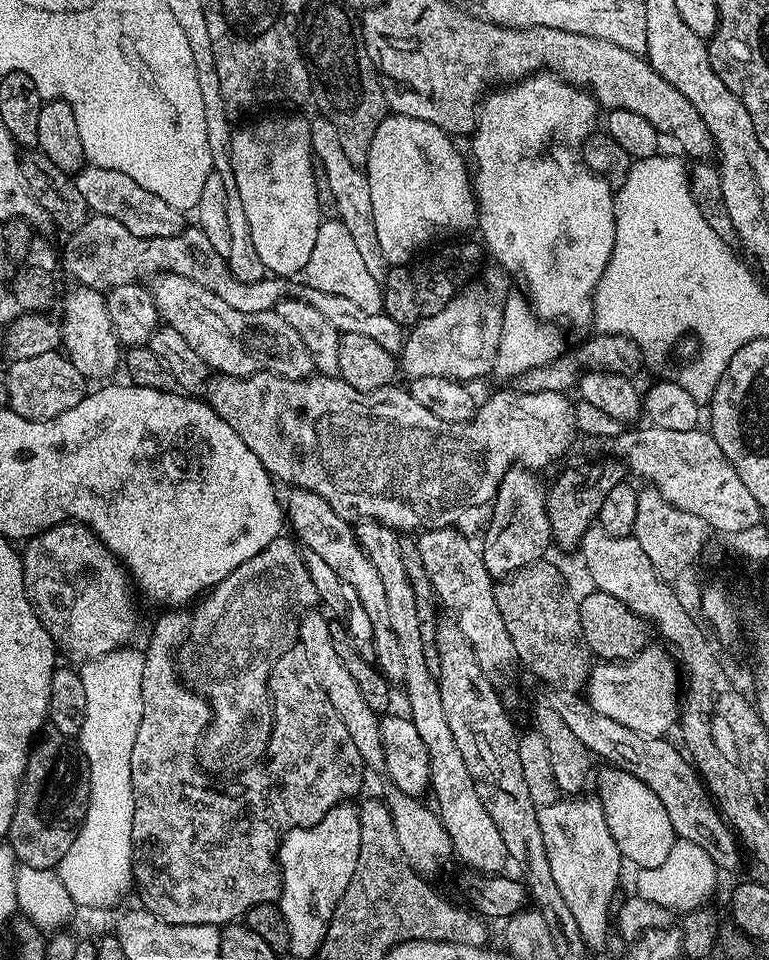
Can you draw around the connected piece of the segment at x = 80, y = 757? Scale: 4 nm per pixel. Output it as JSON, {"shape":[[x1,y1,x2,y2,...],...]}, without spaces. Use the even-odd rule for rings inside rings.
{"shape":[[45,731,33,743,28,753,24,777,20,779,20,793,16,799,14,818,10,822,10,830,8,831,7,843,12,846,17,861,35,868,55,869,57,864,62,862,62,858,65,857,71,843,74,842,80,827,83,826,89,794,88,764,80,748,61,732]]}

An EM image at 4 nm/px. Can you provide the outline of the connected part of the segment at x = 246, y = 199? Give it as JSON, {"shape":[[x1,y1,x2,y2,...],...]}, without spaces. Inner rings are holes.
{"shape":[[268,114,265,120,256,120,245,128,237,127,232,133,232,145,230,146,230,162,234,166,234,182,238,186,238,198,242,198,242,210,246,210,246,222,250,226,250,234,254,238,254,250,258,250,258,258,262,258,262,266,273,277,296,278,303,273,306,262,310,262,310,254,314,251,314,241,318,239,318,230,322,223,320,216,320,192,316,189,316,176,312,173,314,157,312,155,312,143,310,142,311,123,300,114]]}

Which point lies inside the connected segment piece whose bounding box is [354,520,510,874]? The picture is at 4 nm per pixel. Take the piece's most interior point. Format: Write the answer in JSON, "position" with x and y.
{"position":[475,840]}

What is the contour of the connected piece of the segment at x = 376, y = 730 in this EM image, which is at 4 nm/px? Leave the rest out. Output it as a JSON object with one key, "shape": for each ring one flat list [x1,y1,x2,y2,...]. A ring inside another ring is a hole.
{"shape":[[308,610,301,615,298,647,306,650,310,666,318,677,318,683,321,684,322,690,326,690,326,698,330,698,330,706,338,710,338,718,342,718,350,738,354,738,354,746,358,746,358,754,362,754,365,765,383,765,381,719,374,710,370,710,370,706,366,706,366,698,362,698,362,690,358,690,358,682,354,682,350,670,346,670,346,662,342,662,342,658,338,658,337,652,334,651,334,638,330,638,330,620,323,611]]}

